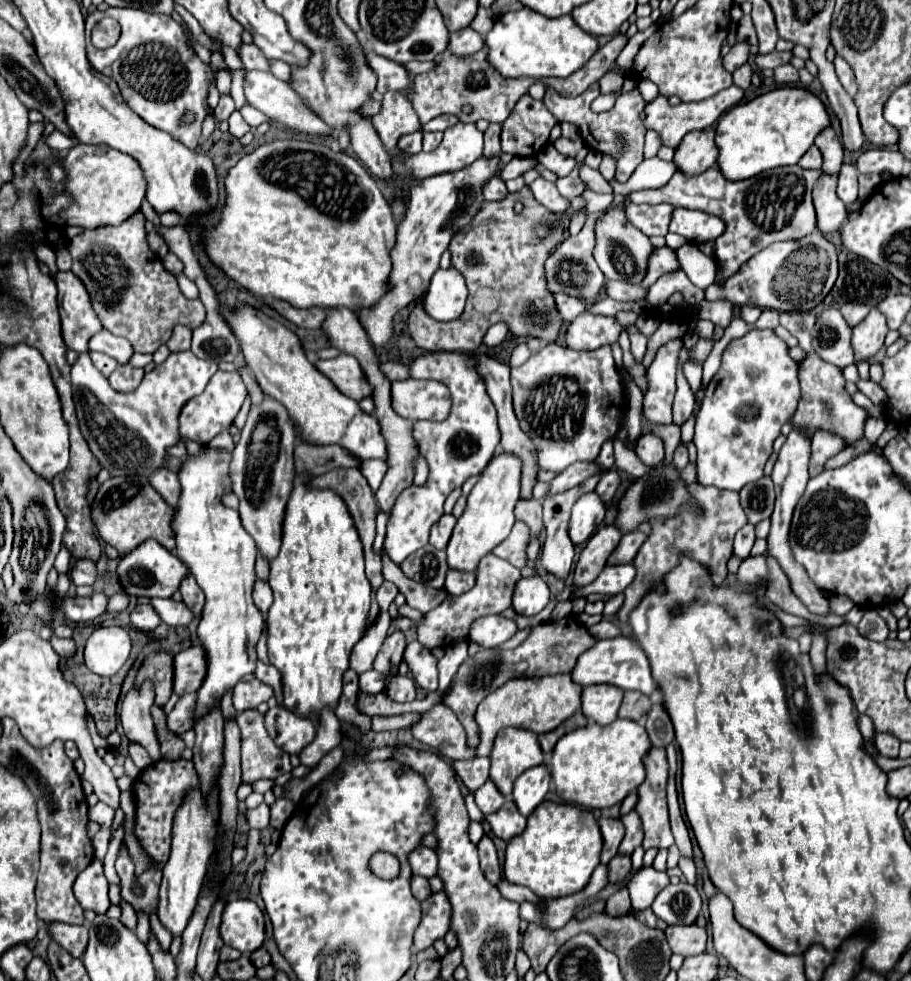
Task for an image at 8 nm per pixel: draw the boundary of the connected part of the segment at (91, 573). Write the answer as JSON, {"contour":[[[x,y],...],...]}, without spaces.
{"contour":[[[76,560],[74,568],[72,568],[72,572],[70,572],[70,578],[72,578],[72,582],[74,582],[76,586],[82,586],[82,584],[92,586],[92,584],[96,582],[96,576],[98,576],[96,564],[90,562],[90,560]]]}

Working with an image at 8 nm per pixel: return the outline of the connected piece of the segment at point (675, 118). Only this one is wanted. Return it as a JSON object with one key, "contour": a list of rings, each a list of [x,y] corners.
{"contour":[[[732,84],[730,88],[726,88],[726,90],[722,90],[722,92],[718,92],[718,94],[710,96],[710,98],[706,98],[706,100],[682,102],[682,104],[678,104],[678,106],[670,106],[666,96],[658,96],[658,98],[656,98],[654,102],[650,102],[650,104],[646,106],[646,110],[644,110],[644,112],[646,112],[644,126],[646,126],[646,130],[654,130],[664,146],[676,148],[676,146],[680,144],[680,140],[682,140],[688,132],[710,128],[726,110],[730,110],[732,106],[736,106],[736,104],[742,100],[742,96],[744,96],[744,90],[742,90],[740,86],[734,86],[734,84]]]}

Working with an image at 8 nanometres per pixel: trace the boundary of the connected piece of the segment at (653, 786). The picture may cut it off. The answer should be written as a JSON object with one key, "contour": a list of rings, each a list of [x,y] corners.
{"contour":[[[652,746],[644,756],[646,780],[638,786],[636,812],[644,824],[644,848],[670,848],[674,836],[668,824],[666,806],[666,780],[668,780],[668,760],[666,748]]]}

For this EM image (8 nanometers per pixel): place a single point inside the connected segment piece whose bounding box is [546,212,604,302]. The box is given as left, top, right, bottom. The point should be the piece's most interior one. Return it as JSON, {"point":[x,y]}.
{"point":[571,269]}

